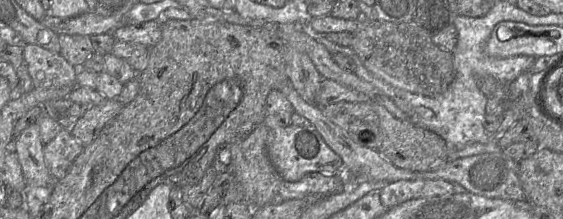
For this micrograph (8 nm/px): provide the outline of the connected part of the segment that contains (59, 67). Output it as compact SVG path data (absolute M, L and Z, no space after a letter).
M23 44L23 59L35 88L77 86L77 69L60 53L35 44Z

